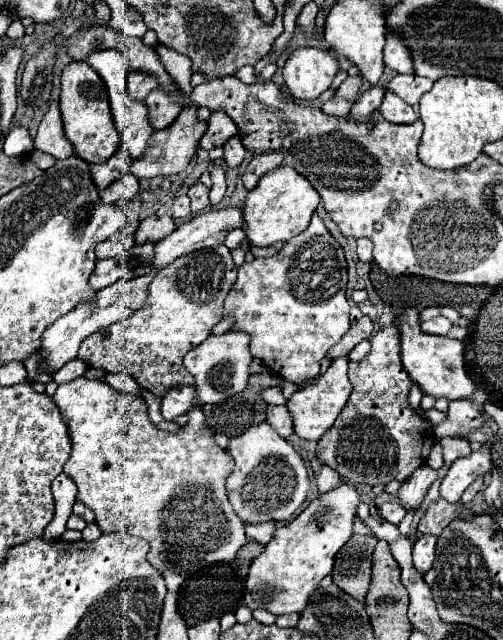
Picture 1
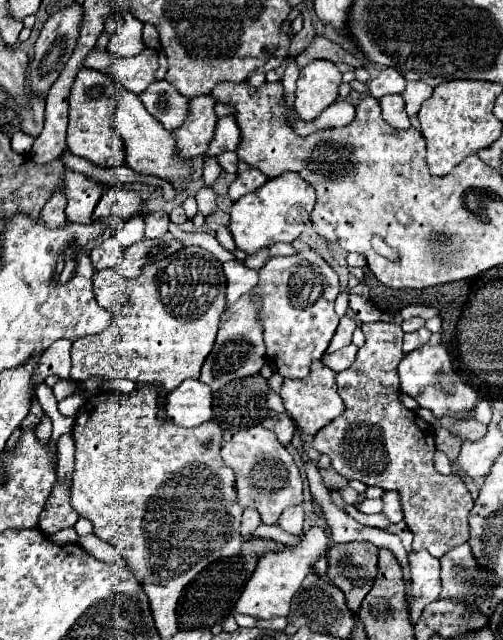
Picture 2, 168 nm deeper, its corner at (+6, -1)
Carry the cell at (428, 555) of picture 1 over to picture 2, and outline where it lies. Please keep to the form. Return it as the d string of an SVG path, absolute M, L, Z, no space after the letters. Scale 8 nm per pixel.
M430 552L410 554L410 582L412 582L412 604L410 618L416 624L422 610L440 598L440 560L430 556Z

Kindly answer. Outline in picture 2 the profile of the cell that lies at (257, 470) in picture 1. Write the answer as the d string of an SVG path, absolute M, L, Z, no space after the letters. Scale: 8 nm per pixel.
M256 424L256 428L238 430L230 442L222 446L224 462L236 472L238 504L254 506L264 524L276 524L280 514L294 504L302 504L302 476L290 452L276 440L274 432Z

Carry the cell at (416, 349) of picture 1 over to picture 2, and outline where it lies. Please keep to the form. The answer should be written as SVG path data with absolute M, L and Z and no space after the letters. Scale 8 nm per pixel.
M424 344L418 350L406 354L398 366L398 372L400 372L400 390L410 398L414 398L420 408L430 410L436 418L444 416L464 418L468 416L464 412L474 410L478 402L478 392L472 386L460 381L457 372L452 370L448 350L440 344L438 346Z

